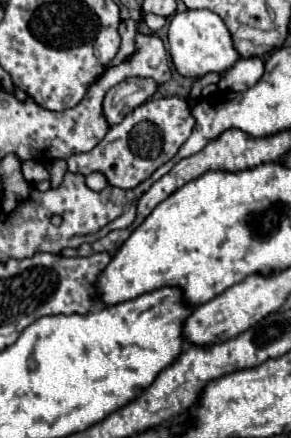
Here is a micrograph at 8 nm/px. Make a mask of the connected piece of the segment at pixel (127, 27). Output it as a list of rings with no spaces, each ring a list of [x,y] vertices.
[[[122,21],[120,25],[120,35],[122,35],[122,47],[118,51],[118,57],[114,57],[114,61],[110,65],[118,65],[118,61],[122,61],[122,57],[128,57],[130,53],[134,53],[134,33],[138,31],[134,21]]]

